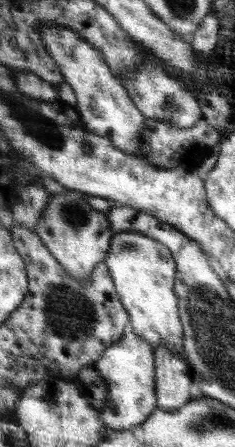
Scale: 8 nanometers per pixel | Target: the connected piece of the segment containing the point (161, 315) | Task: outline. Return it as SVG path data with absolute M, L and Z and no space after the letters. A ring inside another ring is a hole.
M121 231L114 235L103 263L112 275L121 303L131 316L134 333L143 337L154 348L163 344L186 357L183 327L176 307L177 266L170 249L151 236Z

